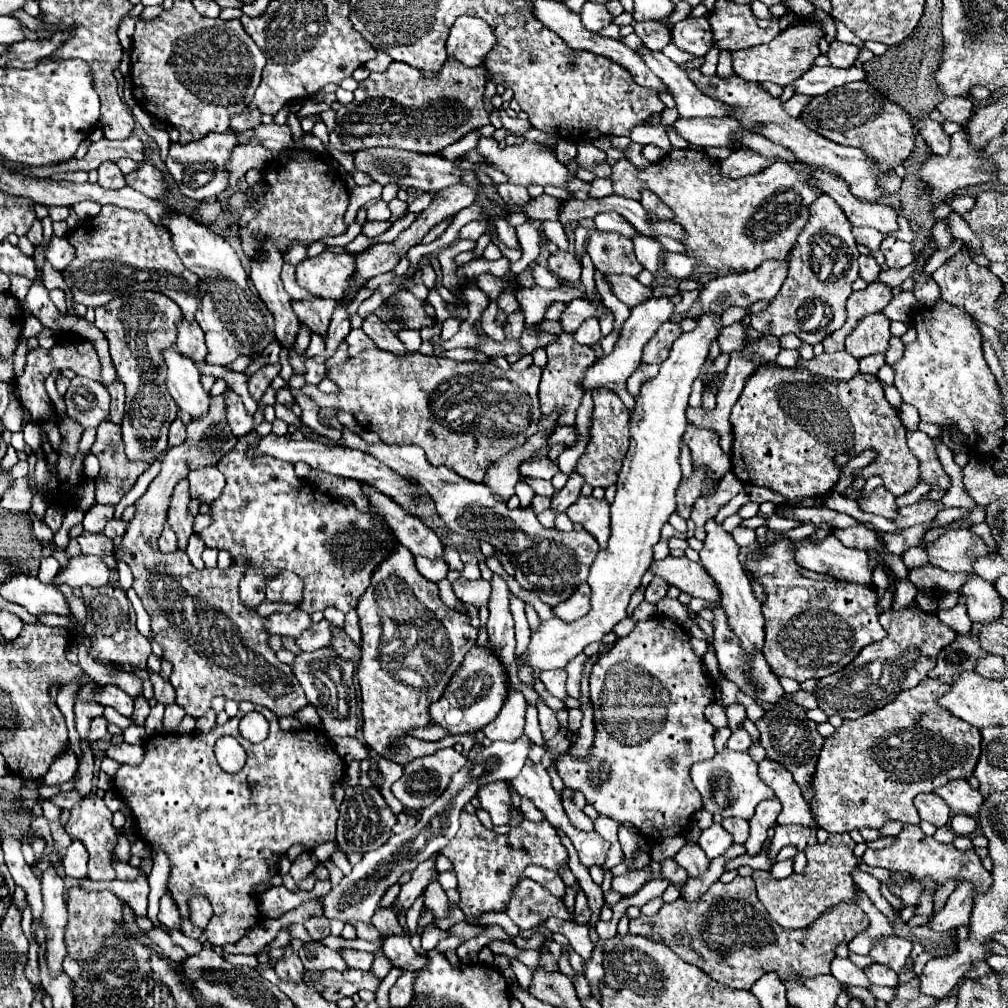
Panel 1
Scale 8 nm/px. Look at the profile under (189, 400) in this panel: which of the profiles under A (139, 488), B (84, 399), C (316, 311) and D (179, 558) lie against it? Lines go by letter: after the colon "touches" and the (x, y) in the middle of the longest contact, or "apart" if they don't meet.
A: apart
B: apart
C: apart
D: touches (207, 409)

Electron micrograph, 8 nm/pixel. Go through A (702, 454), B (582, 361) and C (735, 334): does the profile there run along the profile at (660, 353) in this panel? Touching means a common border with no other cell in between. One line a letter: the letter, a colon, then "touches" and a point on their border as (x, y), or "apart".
A: apart
B: apart
C: apart

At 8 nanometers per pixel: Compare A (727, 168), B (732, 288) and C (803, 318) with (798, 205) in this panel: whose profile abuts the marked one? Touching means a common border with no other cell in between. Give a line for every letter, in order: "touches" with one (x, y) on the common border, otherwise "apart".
A: touches (741, 177)
B: touches (744, 272)
C: touches (803, 227)

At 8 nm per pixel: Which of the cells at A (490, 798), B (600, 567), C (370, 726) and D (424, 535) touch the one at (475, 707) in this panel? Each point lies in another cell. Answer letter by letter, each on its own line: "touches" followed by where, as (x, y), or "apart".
A: apart
B: apart
C: touches (447, 685)
D: apart

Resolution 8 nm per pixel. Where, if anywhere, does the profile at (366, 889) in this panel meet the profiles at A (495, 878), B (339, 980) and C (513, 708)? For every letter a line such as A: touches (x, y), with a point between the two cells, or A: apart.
A: touches (455, 833)
B: apart
C: touches (508, 741)

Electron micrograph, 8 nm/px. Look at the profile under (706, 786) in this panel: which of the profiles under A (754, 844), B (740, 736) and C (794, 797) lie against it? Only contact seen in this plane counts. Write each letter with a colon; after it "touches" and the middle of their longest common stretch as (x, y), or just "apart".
A: touches (759, 803)
B: touches (736, 750)
C: touches (763, 781)

